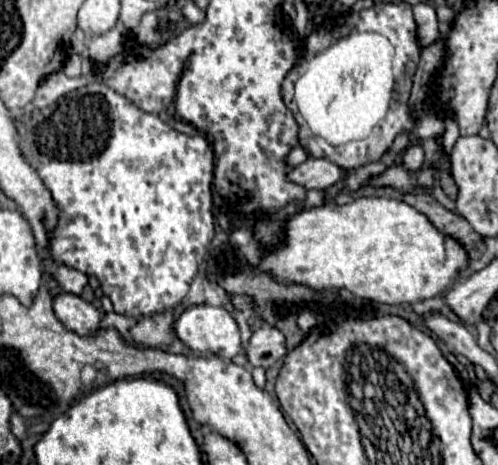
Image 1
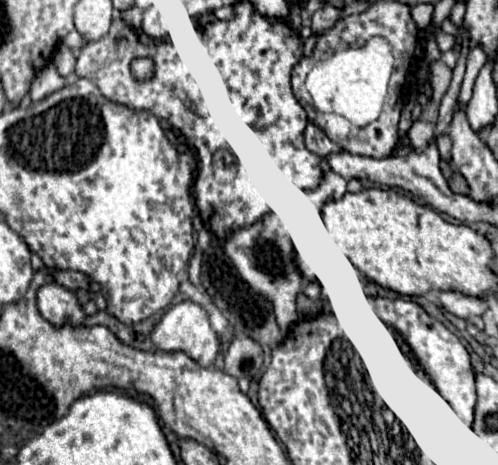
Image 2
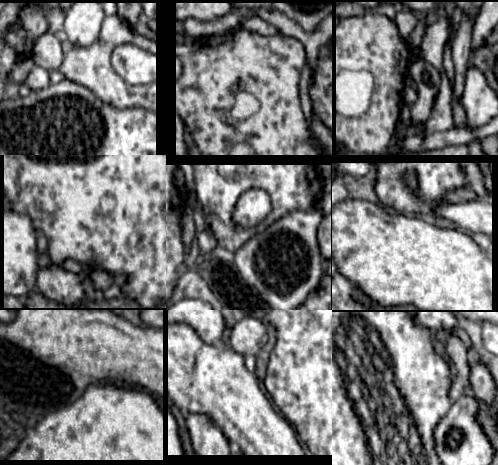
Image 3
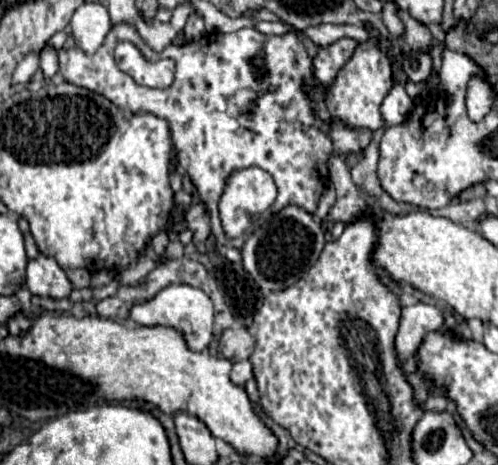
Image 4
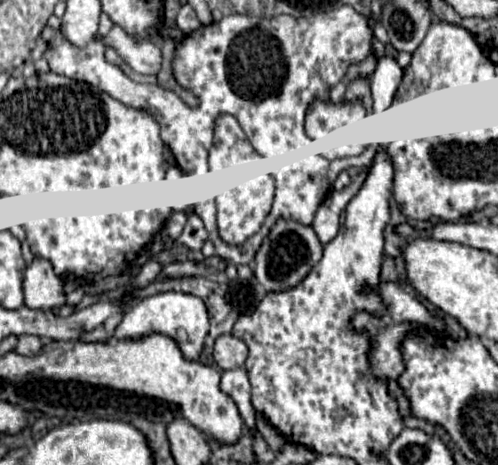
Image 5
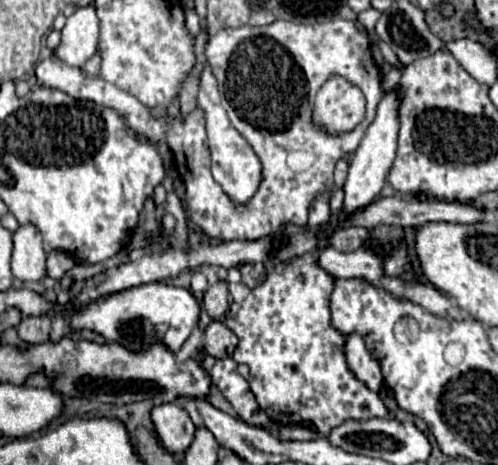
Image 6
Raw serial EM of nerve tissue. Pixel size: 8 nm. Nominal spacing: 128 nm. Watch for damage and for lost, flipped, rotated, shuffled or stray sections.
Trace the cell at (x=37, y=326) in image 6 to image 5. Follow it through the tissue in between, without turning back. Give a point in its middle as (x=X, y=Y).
(x=29, y=345)

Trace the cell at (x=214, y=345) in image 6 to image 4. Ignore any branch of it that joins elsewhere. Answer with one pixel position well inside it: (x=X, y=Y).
(x=237, y=344)

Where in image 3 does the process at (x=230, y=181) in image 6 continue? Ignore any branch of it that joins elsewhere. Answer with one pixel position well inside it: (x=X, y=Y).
(x=255, y=207)

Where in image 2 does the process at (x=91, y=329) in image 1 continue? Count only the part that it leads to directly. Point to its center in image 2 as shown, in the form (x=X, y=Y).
(x=59, y=305)

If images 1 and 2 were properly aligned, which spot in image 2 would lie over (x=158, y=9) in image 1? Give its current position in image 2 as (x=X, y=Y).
(x=151, y=15)

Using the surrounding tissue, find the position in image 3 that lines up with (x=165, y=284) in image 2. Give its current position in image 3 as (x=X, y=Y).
(x=173, y=287)

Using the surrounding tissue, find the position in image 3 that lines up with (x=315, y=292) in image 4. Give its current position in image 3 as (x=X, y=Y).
(x=314, y=302)

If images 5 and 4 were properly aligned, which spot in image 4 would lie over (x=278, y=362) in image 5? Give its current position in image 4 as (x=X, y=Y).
(x=275, y=351)

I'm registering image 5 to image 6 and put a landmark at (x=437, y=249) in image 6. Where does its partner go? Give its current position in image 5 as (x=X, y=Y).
(x=441, y=266)

